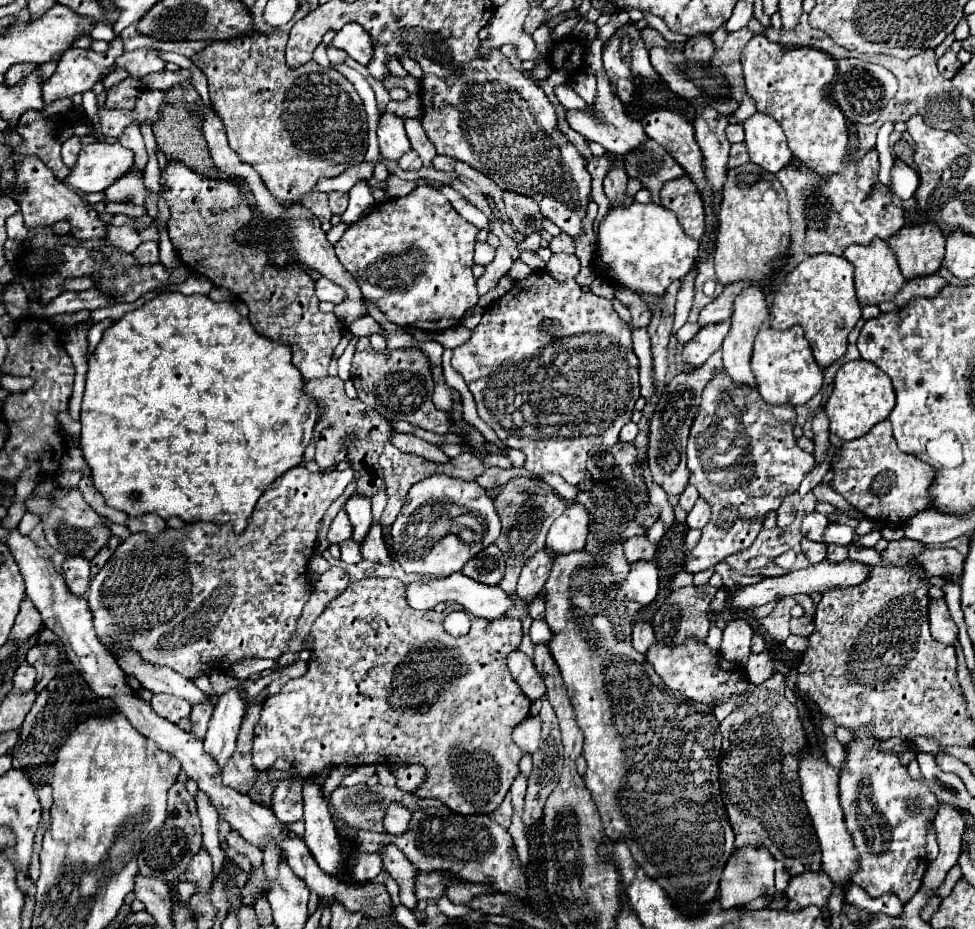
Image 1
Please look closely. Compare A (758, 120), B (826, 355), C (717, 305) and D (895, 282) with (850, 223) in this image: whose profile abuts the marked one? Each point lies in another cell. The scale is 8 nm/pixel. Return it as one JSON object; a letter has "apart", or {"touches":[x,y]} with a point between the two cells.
{"A":{"touches":[781,128]},"B":{"touches":[826,253]},"C":"apart","D":{"touches":[866,244]}}

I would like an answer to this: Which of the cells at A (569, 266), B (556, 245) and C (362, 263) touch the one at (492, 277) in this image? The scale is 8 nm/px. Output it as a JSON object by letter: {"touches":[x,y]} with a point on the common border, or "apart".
{"A":"apart","B":"apart","C":{"touches":[476,287]}}

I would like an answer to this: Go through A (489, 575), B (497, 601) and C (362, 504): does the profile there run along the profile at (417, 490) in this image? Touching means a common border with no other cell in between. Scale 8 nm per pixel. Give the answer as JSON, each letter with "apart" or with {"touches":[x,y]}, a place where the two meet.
{"A":{"touches":[476,554]},"B":{"touches":[446,576]},"C":"apart"}

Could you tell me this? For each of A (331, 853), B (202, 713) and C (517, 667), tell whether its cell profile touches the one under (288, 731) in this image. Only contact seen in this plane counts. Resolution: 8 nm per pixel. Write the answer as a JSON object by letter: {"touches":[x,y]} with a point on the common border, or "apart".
{"A":{"touches":[310,778]},"B":"apart","C":{"touches":[513,677]}}

